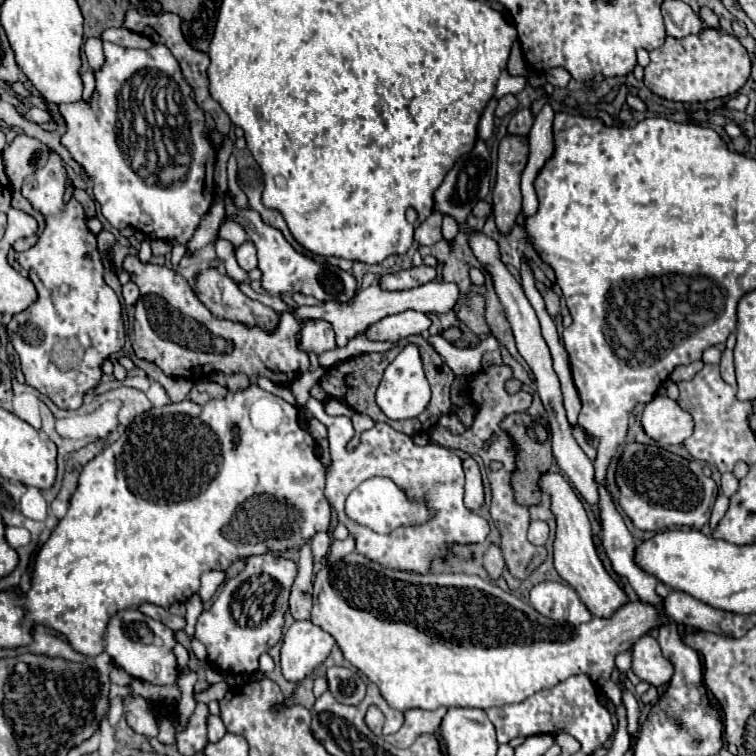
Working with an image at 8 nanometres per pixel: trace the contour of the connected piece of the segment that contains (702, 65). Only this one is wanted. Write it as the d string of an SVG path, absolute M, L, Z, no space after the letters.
M705 28L697 36L687 38L667 38L665 44L649 52L651 64L645 68L645 86L673 102L707 102L715 98L727 98L747 82L751 72L751 60L747 50L739 44L735 36L727 36L721 30Z

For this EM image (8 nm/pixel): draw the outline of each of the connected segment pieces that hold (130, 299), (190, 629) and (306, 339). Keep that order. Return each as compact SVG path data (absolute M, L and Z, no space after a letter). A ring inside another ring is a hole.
M127 282L123 286L123 298L125 298L127 306L133 306L137 302L137 298L139 298L139 288L133 282Z
M195 594L195 596L191 596L191 600L187 600L185 602L185 606L187 606L187 626L185 626L185 634L187 636L193 636L193 632L195 632L195 622L197 622L197 618L199 618L199 614L203 612L203 604L201 604L201 600L199 600L199 596Z
M305 320L301 330L301 344L299 348L303 352L315 352L321 354L325 350L335 348L335 332L333 326L325 320Z

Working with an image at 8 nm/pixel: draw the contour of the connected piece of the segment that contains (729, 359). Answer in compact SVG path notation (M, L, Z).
M725 350L721 356L721 378L735 386L735 370L733 370L733 350Z

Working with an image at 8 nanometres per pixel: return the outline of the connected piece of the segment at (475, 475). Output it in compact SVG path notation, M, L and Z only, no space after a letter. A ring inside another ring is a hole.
M473 457L463 461L463 470L466 479L464 505L469 510L479 510L483 506L483 483L479 466Z

